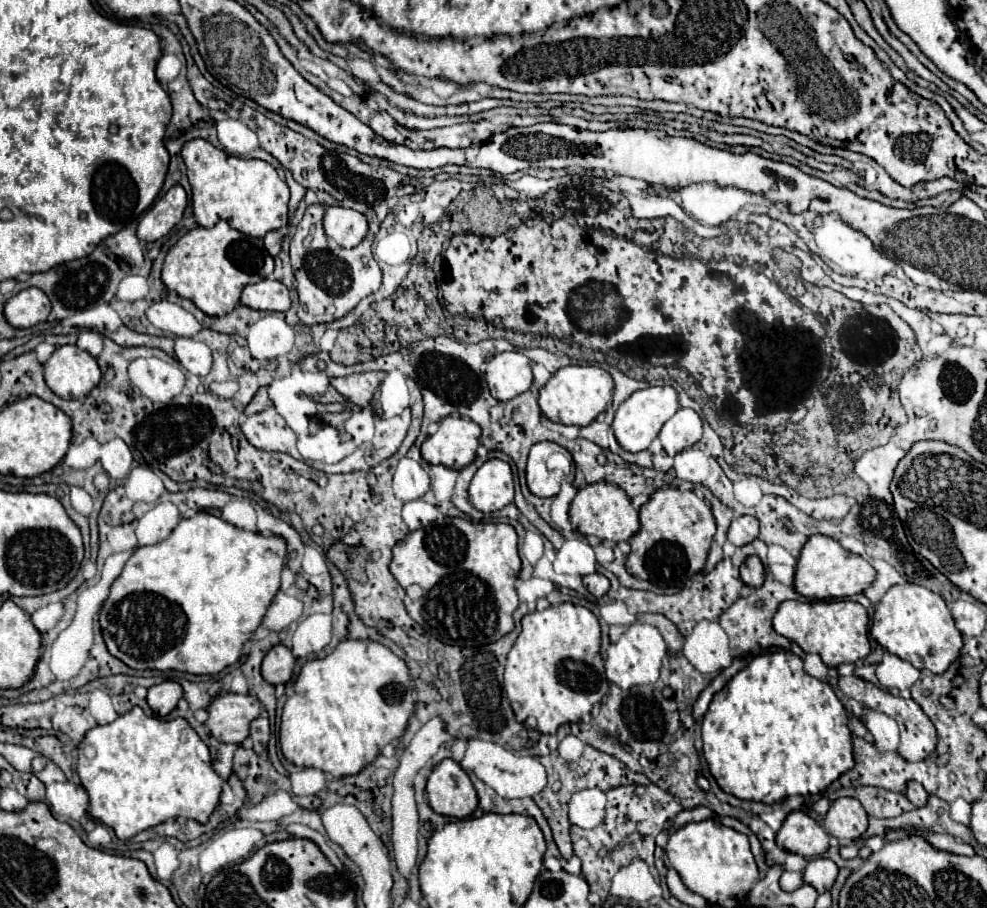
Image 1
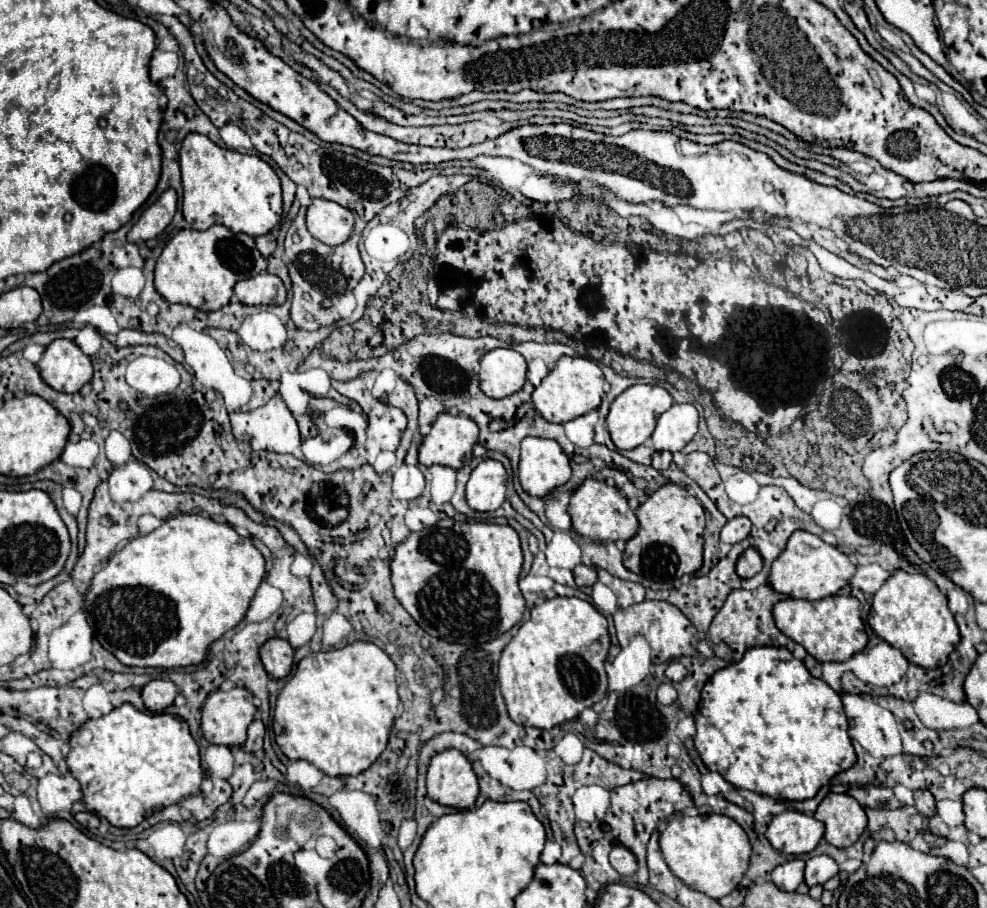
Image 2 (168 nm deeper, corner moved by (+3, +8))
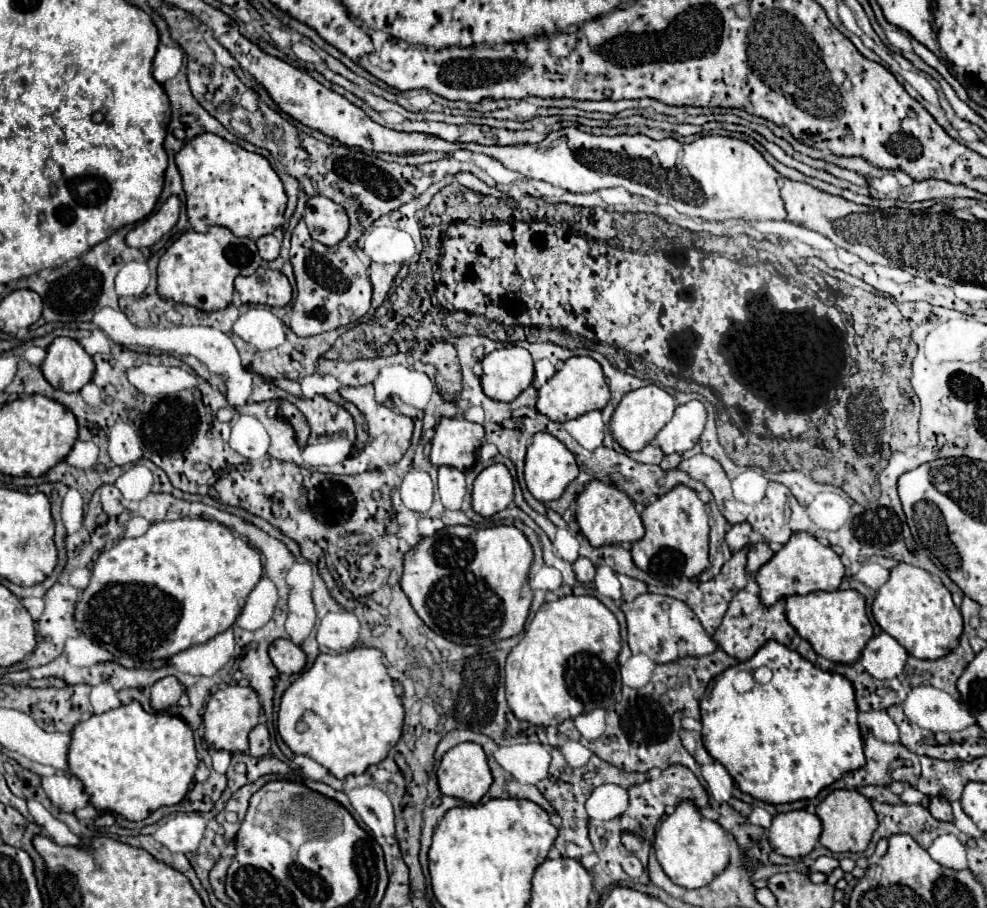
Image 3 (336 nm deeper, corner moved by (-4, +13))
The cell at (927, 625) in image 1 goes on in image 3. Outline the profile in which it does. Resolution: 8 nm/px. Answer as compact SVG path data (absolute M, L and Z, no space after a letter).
M905 562L891 568L891 578L877 590L871 612L875 622L915 658L943 658L957 648L963 634L963 618L951 600L951 592L941 582L935 582L927 570Z

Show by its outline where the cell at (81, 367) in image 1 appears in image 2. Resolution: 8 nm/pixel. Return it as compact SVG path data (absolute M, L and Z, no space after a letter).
M54 339L46 347L38 369L42 379L62 393L78 393L92 379L90 357L70 339Z

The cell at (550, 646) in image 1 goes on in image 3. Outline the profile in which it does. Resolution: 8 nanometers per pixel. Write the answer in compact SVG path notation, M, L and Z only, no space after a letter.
M563 596L555 602L545 602L521 642L509 652L505 664L505 692L513 714L535 726L559 726L567 718L575 718L593 708L611 708L621 692L617 656L621 650L619 622L613 612L593 596Z

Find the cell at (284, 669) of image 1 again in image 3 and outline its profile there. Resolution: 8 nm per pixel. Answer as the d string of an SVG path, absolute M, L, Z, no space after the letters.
M275 640L269 648L269 656L275 664L275 668L279 672L285 672L285 674L297 674L305 668L305 654L303 650L293 644L291 640Z

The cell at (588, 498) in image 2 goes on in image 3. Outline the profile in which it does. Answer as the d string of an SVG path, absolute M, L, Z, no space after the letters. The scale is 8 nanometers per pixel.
M591 480L583 494L577 496L577 512L575 520L581 528L581 534L593 544L593 546L605 546L615 542L637 542L643 538L643 522L641 516L635 510L633 500L619 490L613 484L605 484L601 480Z

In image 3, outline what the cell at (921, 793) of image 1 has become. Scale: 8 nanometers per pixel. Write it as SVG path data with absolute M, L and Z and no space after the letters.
M931 796L929 800L929 812L933 814L933 818L943 820L943 822L951 822L953 814L951 814L951 804L947 802L947 798L943 796Z

